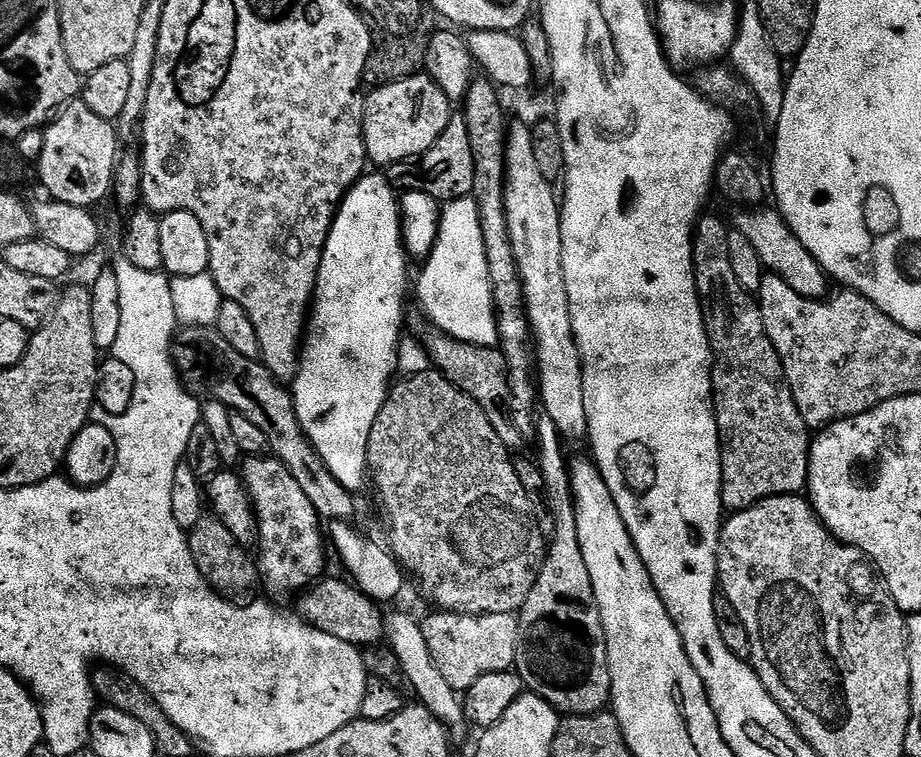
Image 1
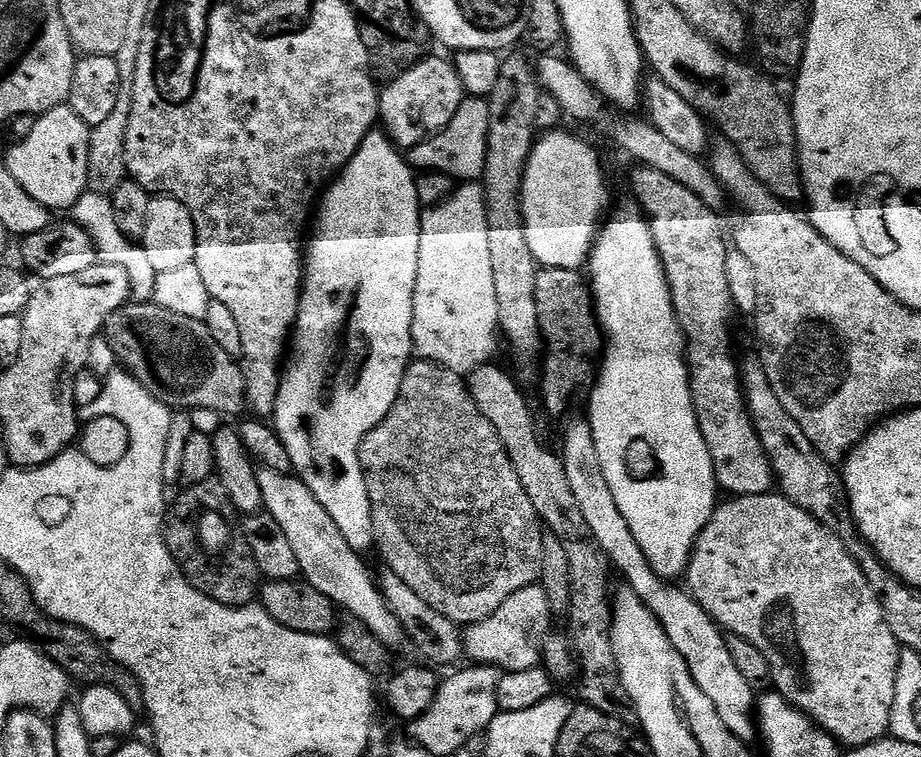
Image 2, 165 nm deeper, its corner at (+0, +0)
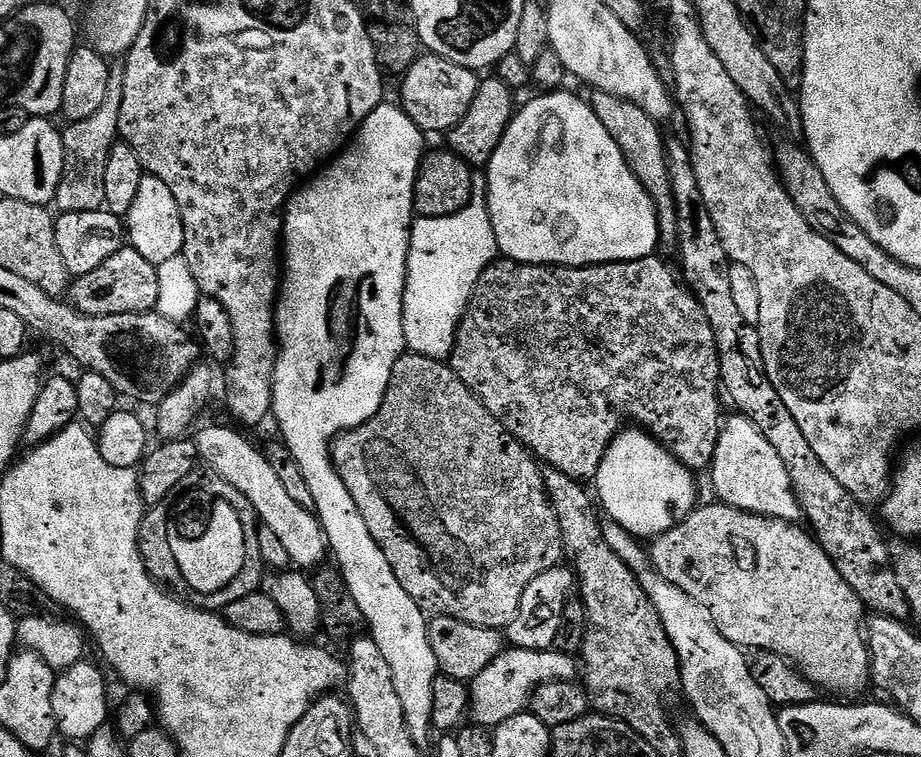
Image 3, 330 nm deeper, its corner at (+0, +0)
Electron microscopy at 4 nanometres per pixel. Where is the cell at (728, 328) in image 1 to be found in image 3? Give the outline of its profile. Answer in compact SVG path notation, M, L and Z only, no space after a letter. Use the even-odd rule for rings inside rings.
M597 90L593 91L591 95L592 108L598 114L600 121L606 126L610 138L614 138L614 142L618 142L618 150L622 150L630 170L640 179L646 194L650 194L650 198L654 202L658 214L661 245L675 245L677 243L676 203L670 186L670 170L668 169L666 150L664 149L666 136L660 133L661 125L650 118L650 114L646 114L646 110L642 110L642 106L636 106L634 102L630 102L626 98Z

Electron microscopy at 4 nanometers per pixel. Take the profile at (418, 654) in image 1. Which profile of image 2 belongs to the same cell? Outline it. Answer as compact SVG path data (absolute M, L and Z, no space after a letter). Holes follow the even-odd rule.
M261 467L258 471L258 482L262 486L264 508L272 515L274 522L278 522L278 526L282 526L286 539L290 541L290 547L293 548L294 554L298 554L298 566L306 583L314 586L314 590L322 590L322 594L326 594L326 598L330 598L337 609L344 611L345 608L348 616L361 620L382 643L389 646L405 643L404 628L398 618L388 609L388 604L384 601L373 573L371 576L367 566L360 561L363 560L361 553L354 551L346 542L346 538L342 538L338 526L334 526L334 518L330 518L330 514L326 514L326 510L322 510L318 498L314 498L314 494L304 485L303 480L295 474Z

